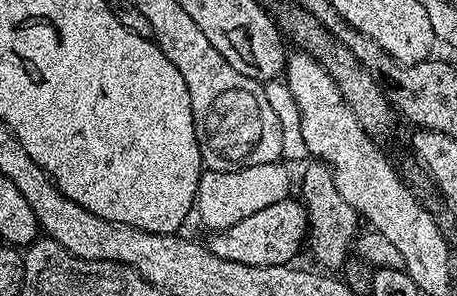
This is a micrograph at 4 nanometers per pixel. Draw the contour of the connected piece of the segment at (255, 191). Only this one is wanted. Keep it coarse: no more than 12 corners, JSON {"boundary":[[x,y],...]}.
{"boundary":[[272,161],[239,171],[205,169],[196,216],[206,230],[235,223],[290,196]]}

